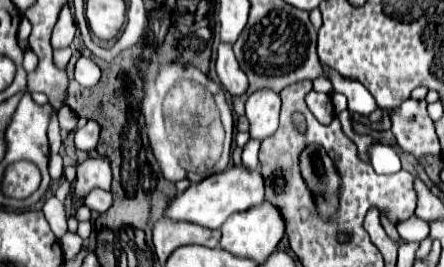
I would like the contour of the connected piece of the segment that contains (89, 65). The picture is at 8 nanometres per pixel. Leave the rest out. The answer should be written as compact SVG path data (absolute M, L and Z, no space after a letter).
M81 56L77 60L74 78L82 84L82 87L91 88L95 86L99 82L101 74L101 69L91 58Z

